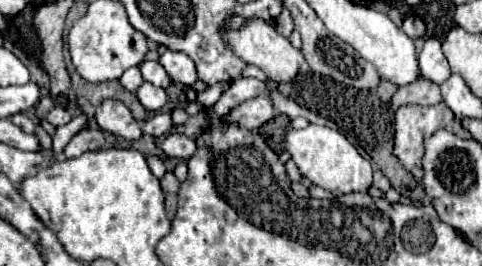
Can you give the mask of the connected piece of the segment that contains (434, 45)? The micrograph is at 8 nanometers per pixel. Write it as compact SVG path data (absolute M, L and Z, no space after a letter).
M426 39L424 41L424 47L420 51L420 71L422 71L422 77L432 81L432 83L442 83L450 77L450 67L448 67L448 61L444 57L444 51L442 51L442 45L438 39Z

